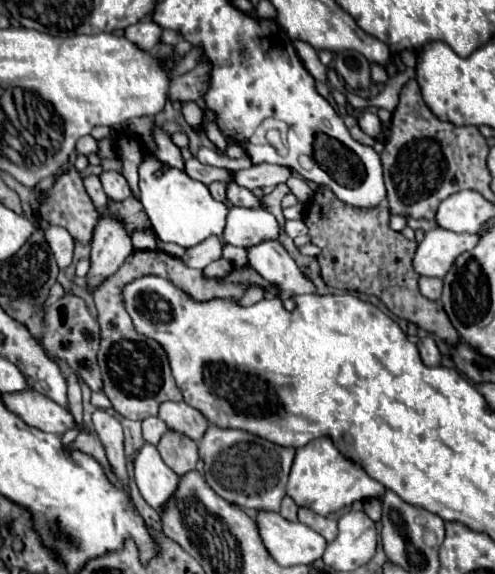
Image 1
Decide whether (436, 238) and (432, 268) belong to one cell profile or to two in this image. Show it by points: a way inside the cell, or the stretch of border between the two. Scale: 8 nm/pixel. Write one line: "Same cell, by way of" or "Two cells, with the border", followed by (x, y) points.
Same cell, by way of (434, 253)

